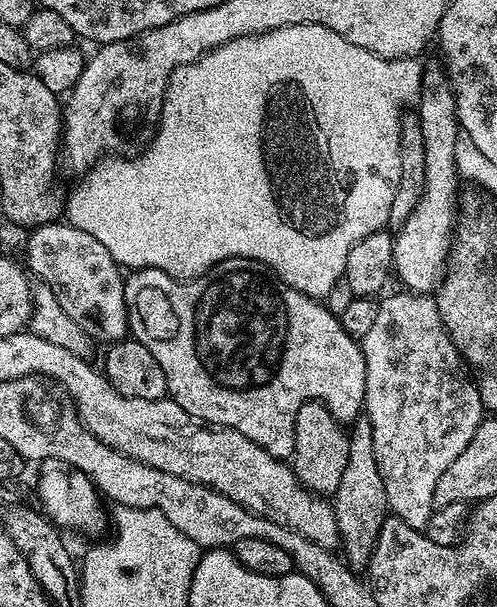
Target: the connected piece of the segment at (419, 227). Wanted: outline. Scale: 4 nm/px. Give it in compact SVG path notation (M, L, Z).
M440 63L422 67L421 69L421 95L415 104L415 111L419 118L419 126L423 130L423 154L425 155L425 185L421 191L419 202L415 210L403 222L403 226L396 229L393 238L393 271L396 279L401 279L406 289L418 294L433 294L441 287L445 279L445 269L449 263L451 241L457 226L459 215L459 192L457 196L457 159L455 158L455 142L463 134L461 125L457 122L457 107L455 94L451 90L449 76Z

